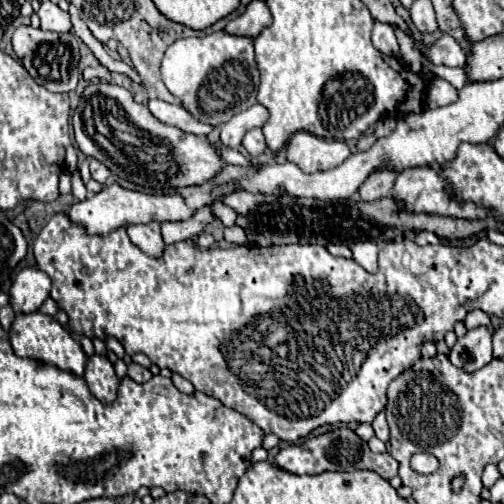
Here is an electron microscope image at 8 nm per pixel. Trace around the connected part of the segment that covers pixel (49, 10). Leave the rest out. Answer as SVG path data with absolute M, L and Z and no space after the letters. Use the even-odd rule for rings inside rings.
M44 1L40 5L40 9L36 11L36 15L40 17L40 29L42 31L56 31L56 33L70 33L72 23L70 23L70 15L66 11L62 11L56 3L52 1Z

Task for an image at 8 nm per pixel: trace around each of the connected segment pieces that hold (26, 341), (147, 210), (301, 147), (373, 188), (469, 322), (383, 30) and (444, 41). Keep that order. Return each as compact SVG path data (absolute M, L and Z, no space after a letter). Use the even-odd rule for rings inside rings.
M40 311L28 313L28 315L16 315L12 329L10 329L10 343L14 347L14 353L18 357L28 357L46 365L54 365L62 371L68 371L76 377L84 375L86 369L86 353L82 351L80 343L50 315L44 315Z
M118 183L104 187L100 193L88 195L84 201L74 201L68 209L68 217L74 225L82 225L88 235L108 235L118 227L128 227L134 223L150 223L150 221L184 221L192 217L194 211L186 207L180 195L146 195L140 191L122 189Z
M306 131L296 133L286 145L286 159L296 163L302 171L328 171L350 157L350 147L344 141L328 141Z
M382 169L382 171L376 171L372 173L364 183L362 187L358 189L360 197L364 201L378 201L380 197L390 197L392 195L392 185L394 185L394 177L396 173L394 171L388 171L388 169Z
M470 311L468 317L466 317L466 321L464 321L464 325L468 329L474 329L476 325L488 325L488 327L492 327L492 321L490 321L490 317L484 311Z
M380 21L374 23L372 43L384 55L396 55L398 53L398 41L396 41L394 31L392 31L392 27L388 23L380 23Z
M444 33L436 43L428 45L428 53L422 53L432 65L448 65L448 67L462 67L466 63L466 53L456 43L456 39Z

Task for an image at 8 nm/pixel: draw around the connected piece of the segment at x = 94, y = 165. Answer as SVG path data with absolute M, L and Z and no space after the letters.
M90 159L90 173L92 173L92 177L98 181L98 183L108 183L108 179L110 179L110 171L108 171L108 167L106 165L102 165L100 161L96 161L96 159Z

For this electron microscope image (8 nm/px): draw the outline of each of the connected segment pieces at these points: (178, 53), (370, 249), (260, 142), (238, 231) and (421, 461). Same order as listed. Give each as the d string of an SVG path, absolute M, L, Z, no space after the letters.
M218 31L218 33L204 35L204 37L178 39L166 49L160 73L162 73L164 85L174 97L180 99L184 109L188 109L192 117L196 117L200 123L206 123L212 127L226 123L232 115L246 111L248 107L256 103L260 73L254 61L254 41L248 37L236 37L236 35L228 35L226 31Z
M362 241L362 243L352 245L350 249L352 249L354 261L358 265L362 265L368 273L376 273L376 269L378 269L378 247L374 243Z
M250 129L244 139L242 139L242 145L244 149L252 155L252 157L260 157L266 149L266 143L264 143L264 135L262 135L262 129Z
M238 225L226 227L226 229L224 229L224 239L226 239L228 243L234 243L234 245L246 245L246 243L248 243L244 229L238 227Z
M416 453L411 458L411 468L417 473L434 473L438 469L438 459L429 453Z

